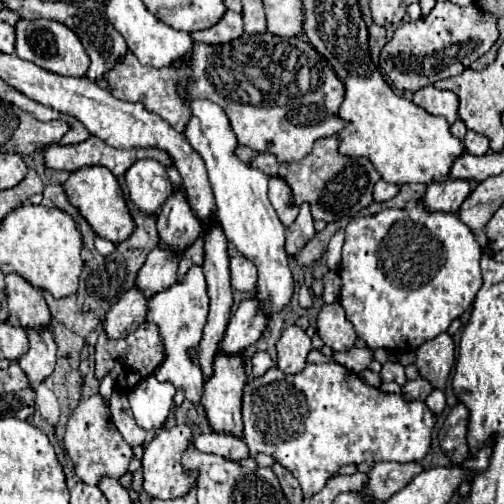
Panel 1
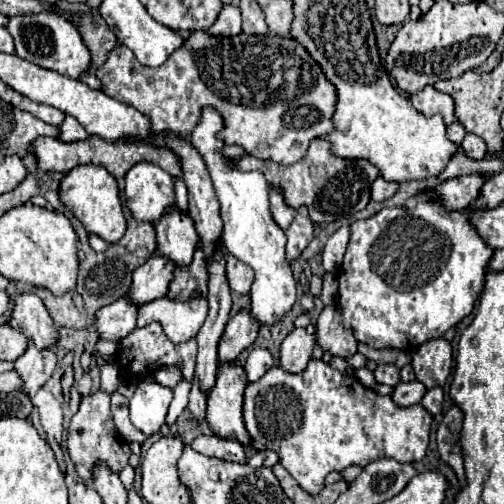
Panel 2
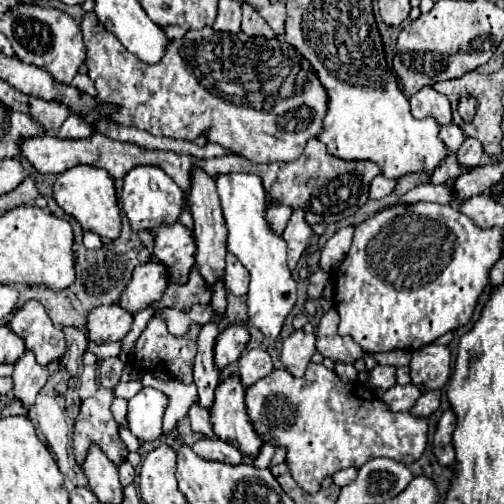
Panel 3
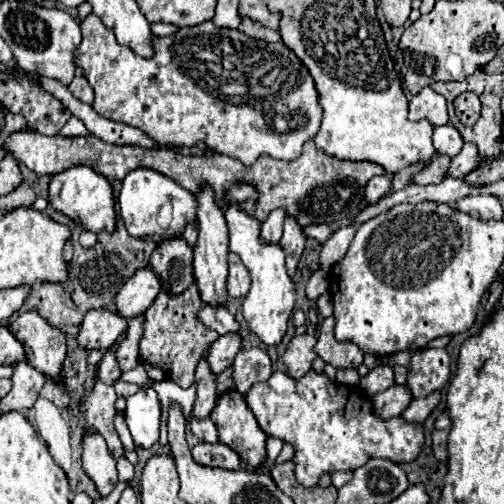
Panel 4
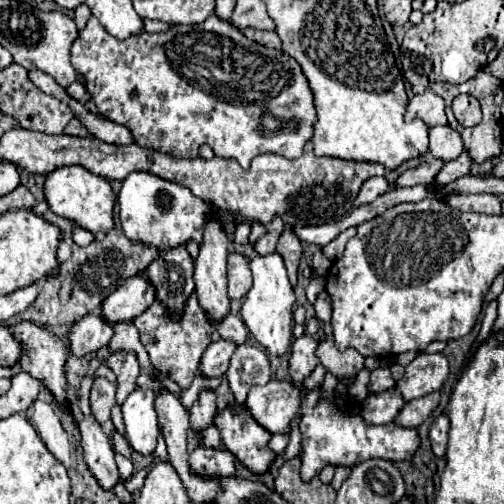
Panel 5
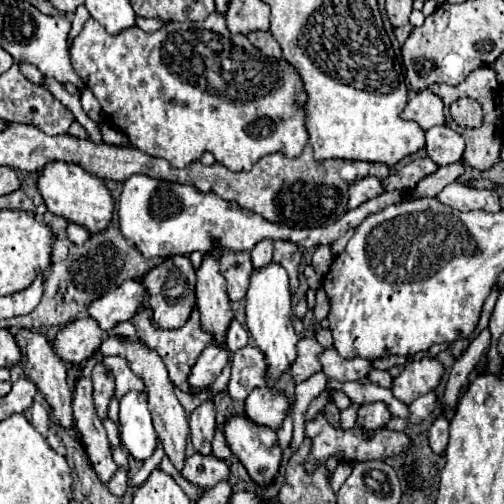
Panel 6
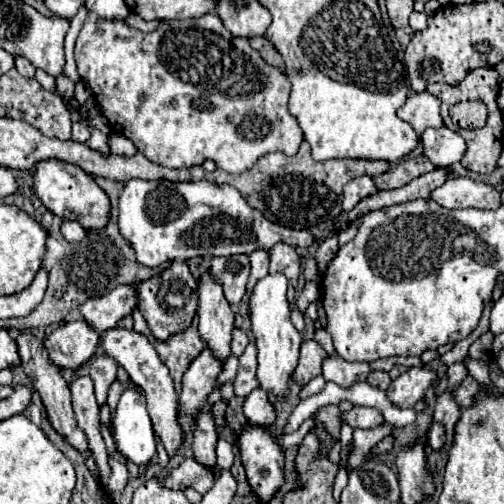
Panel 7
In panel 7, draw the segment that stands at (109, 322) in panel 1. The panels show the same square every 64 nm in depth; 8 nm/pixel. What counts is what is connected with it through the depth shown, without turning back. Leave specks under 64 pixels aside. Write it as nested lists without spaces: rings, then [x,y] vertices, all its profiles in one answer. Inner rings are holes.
[[[64,322],[44,338],[44,348],[52,364],[76,370],[94,356],[98,340],[100,336],[86,322]]]

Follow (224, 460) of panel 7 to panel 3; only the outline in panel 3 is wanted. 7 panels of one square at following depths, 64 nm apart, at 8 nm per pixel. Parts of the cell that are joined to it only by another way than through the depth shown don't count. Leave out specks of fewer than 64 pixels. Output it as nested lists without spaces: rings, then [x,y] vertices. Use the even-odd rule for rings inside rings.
[[[194,404],[188,412],[188,418],[190,418],[190,426],[194,432],[206,436],[206,438],[216,438],[214,430],[212,430],[212,422],[210,422],[210,412],[200,408],[198,404]]]

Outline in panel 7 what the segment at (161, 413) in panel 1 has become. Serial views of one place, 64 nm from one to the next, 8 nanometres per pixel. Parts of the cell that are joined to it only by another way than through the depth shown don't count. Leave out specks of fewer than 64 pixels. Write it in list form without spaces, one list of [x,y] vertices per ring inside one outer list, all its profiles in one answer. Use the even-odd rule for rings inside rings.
[[[126,390],[120,396],[120,402],[112,412],[110,432],[116,442],[116,450],[128,462],[144,466],[156,456],[154,430],[142,392]]]

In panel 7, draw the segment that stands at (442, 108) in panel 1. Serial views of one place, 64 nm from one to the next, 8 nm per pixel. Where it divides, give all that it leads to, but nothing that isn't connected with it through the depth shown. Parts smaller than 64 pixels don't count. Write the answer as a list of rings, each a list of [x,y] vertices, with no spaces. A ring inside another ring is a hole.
[[[418,92],[408,96],[406,104],[398,110],[398,118],[412,124],[416,134],[420,136],[426,128],[442,126],[440,118],[440,100],[428,92]]]

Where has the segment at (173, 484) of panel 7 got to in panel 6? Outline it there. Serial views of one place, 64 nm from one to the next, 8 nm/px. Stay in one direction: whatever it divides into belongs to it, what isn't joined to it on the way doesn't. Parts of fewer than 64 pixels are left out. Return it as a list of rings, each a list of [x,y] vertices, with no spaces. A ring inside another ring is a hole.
[[[194,454],[190,458],[186,458],[184,468],[180,470],[180,476],[188,482],[192,482],[194,486],[208,490],[212,486],[216,486],[220,480],[228,478],[228,464],[218,460],[216,456],[202,456],[202,454]]]

